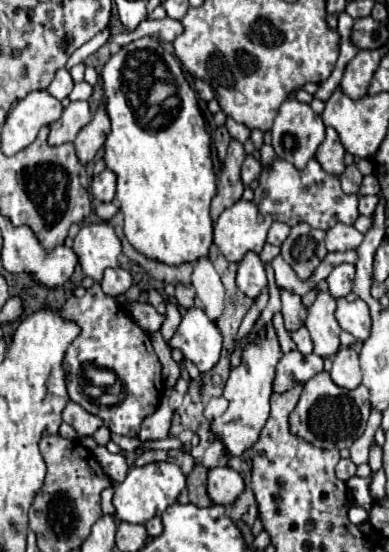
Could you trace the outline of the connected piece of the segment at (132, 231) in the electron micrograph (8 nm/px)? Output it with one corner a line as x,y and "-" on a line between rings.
144,36
122,46
104,64
102,72
104,106
110,118
110,134
104,144
106,168
116,174
116,200
124,214
124,234
128,242
148,258
182,264
208,256
212,244
210,200
216,194
216,174
210,158
210,134
206,132
198,100
182,74
178,58
164,46

